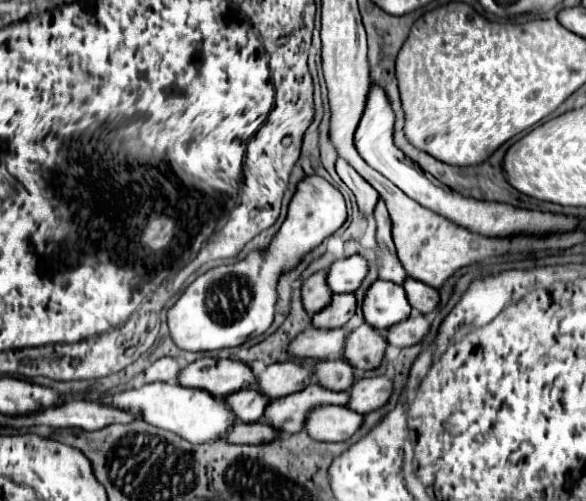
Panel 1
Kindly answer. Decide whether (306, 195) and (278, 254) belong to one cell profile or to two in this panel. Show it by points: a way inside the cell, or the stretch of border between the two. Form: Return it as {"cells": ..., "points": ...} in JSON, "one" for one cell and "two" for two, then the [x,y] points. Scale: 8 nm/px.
{"cells":"one","points":[[298,225]]}

